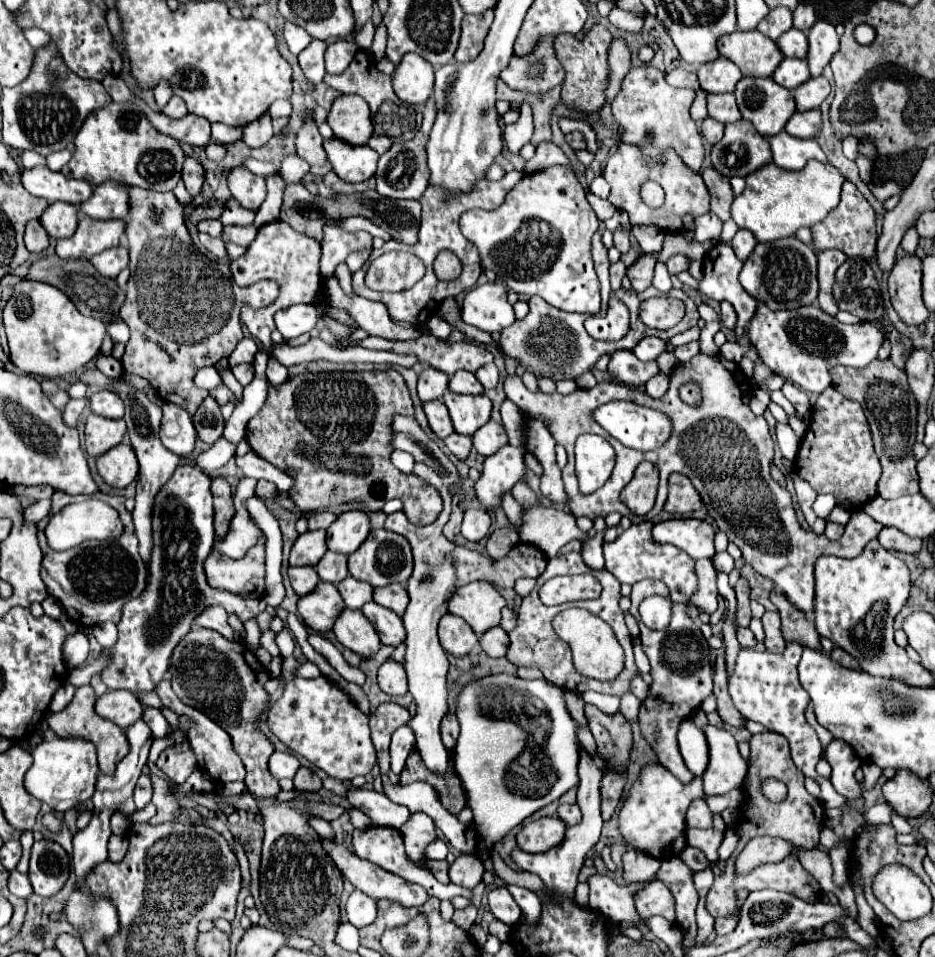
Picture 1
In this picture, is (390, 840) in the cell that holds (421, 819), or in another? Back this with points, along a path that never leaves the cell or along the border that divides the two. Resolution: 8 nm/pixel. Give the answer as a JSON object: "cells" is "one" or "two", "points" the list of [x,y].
{"cells":"two","points":[[400,830],[401,835],[404,839],[405,851],[408,855],[408,858],[417,863],[417,865],[419,865],[420,868],[426,868]]}

